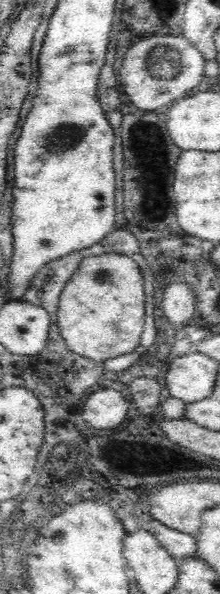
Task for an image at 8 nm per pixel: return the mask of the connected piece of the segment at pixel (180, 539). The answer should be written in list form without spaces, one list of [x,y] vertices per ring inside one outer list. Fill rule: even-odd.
[[[159,521],[154,525],[154,533],[158,542],[172,558],[182,560],[186,557],[196,557],[197,539],[193,535],[170,529]]]

